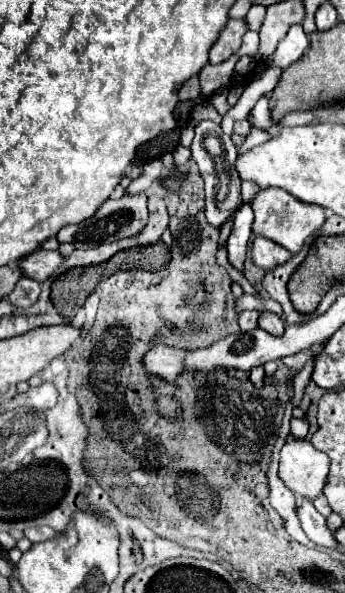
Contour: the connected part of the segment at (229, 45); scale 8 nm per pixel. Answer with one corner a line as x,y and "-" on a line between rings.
229,19
227,21
227,27
221,31
217,43
211,47
211,53
209,53
209,63
211,65
219,65
223,61
227,61
239,47
241,47
241,37
245,35
245,21
239,19
239,21
233,21

